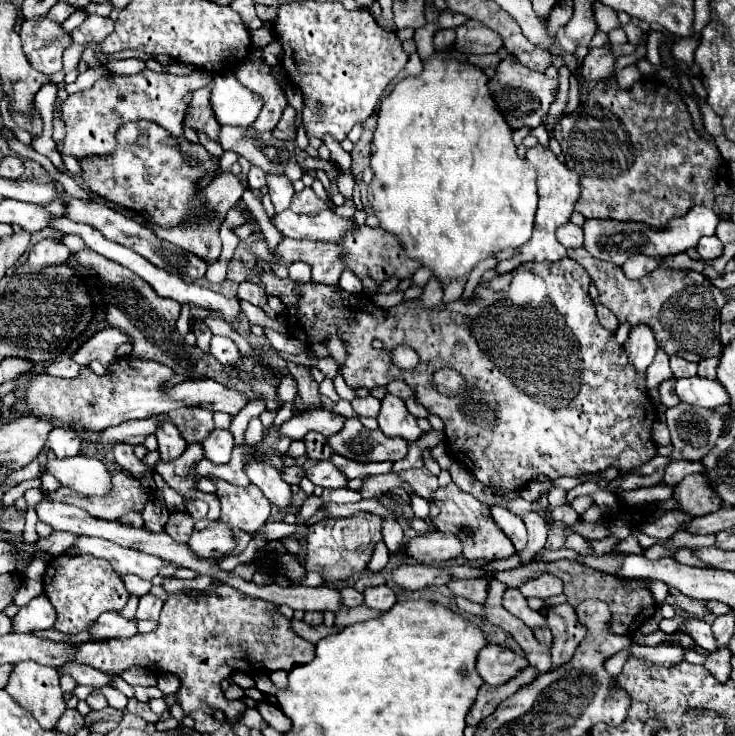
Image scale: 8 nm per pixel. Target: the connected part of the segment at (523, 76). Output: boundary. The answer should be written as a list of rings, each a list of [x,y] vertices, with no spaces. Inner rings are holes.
[[[509,56],[497,66],[497,76],[491,80],[491,90],[495,94],[499,110],[503,112],[503,116],[507,118],[513,130],[523,126],[535,128],[543,122],[543,116],[549,112],[549,106],[553,104],[557,96],[559,82],[547,78],[541,72],[533,72],[531,68],[525,68],[523,64],[519,64],[515,56]]]

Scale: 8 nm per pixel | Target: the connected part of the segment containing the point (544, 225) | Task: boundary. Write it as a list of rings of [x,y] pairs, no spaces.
[[[533,146],[527,150],[527,160],[537,168],[539,178],[537,178],[537,186],[539,186],[539,208],[535,214],[535,228],[533,228],[533,236],[527,244],[523,244],[521,248],[517,248],[517,254],[509,260],[503,260],[497,264],[497,274],[507,274],[513,268],[517,268],[519,264],[525,262],[557,262],[561,258],[565,258],[565,248],[557,242],[555,238],[555,228],[559,228],[561,224],[569,222],[569,216],[573,212],[573,206],[579,198],[579,180],[577,174],[571,172],[565,164],[561,164],[557,160],[557,156],[551,152],[551,148],[547,146]]]

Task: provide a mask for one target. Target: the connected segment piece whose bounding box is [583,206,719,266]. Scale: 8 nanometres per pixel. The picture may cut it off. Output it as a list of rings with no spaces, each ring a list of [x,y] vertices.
[[[695,206],[687,212],[687,216],[681,218],[671,218],[665,230],[655,230],[649,228],[641,222],[615,222],[615,220],[585,220],[583,232],[585,232],[585,242],[583,248],[597,260],[607,260],[617,266],[621,266],[631,254],[645,254],[653,258],[665,258],[671,254],[687,252],[689,248],[695,248],[699,238],[703,236],[713,236],[717,228],[719,216],[705,208],[705,206]]]

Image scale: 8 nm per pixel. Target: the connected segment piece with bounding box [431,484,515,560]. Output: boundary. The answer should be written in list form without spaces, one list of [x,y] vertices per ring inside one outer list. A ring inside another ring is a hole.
[[[449,484],[445,488],[437,488],[431,494],[433,504],[440,508],[440,514],[432,520],[432,524],[439,532],[451,532],[461,540],[463,546],[463,556],[467,560],[499,560],[499,558],[509,558],[515,554],[515,546],[511,540],[501,532],[501,528],[493,522],[491,512],[485,504],[475,500],[473,496],[461,492],[455,484]]]

